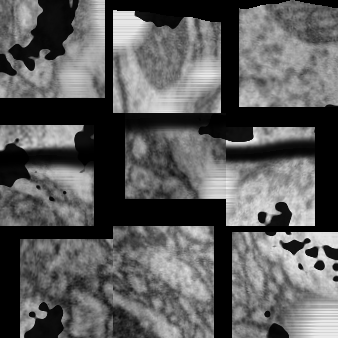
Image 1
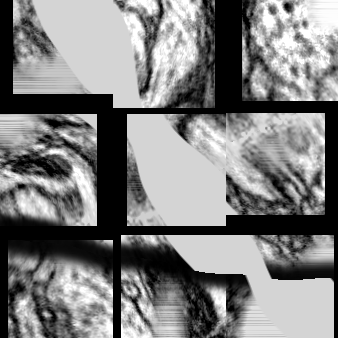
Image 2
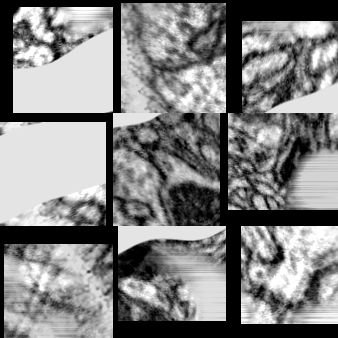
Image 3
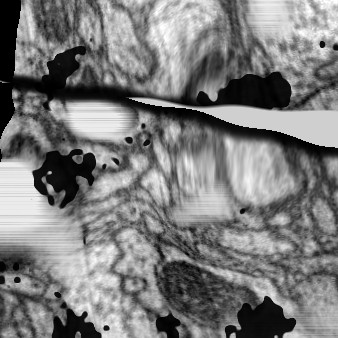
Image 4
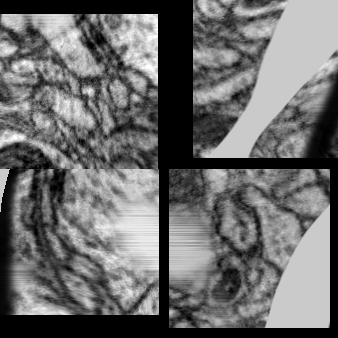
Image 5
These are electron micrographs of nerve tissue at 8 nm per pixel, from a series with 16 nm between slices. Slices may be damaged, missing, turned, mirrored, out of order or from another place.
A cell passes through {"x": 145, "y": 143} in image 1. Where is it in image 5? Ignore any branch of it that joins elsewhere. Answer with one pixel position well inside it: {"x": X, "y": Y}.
{"x": 3, "y": 49}

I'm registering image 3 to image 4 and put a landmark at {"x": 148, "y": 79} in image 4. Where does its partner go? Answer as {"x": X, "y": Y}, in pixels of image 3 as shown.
{"x": 272, "y": 262}

